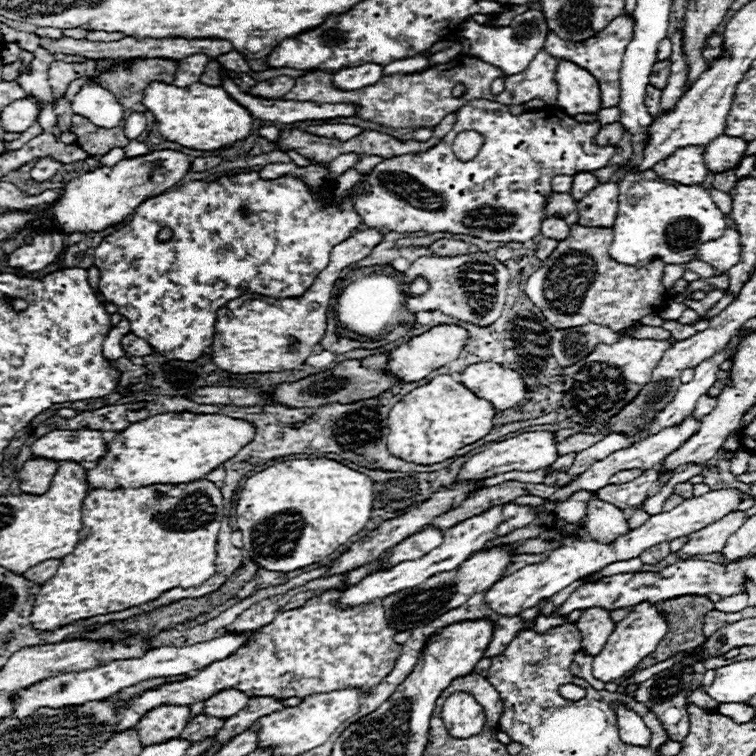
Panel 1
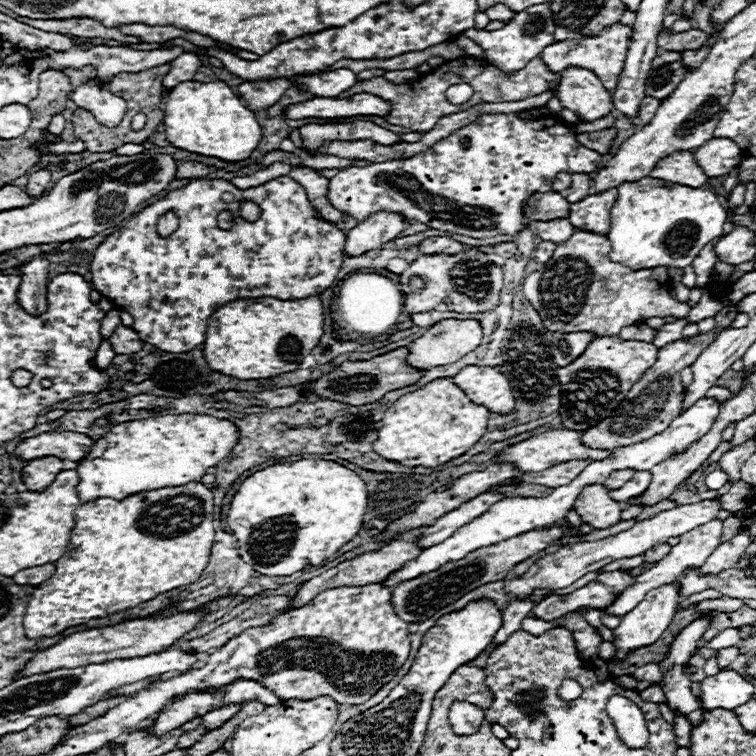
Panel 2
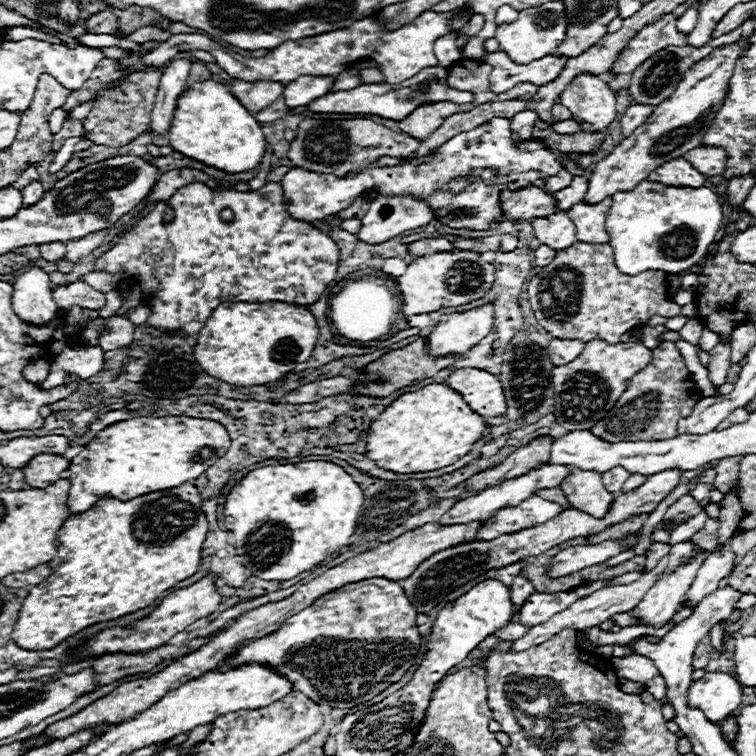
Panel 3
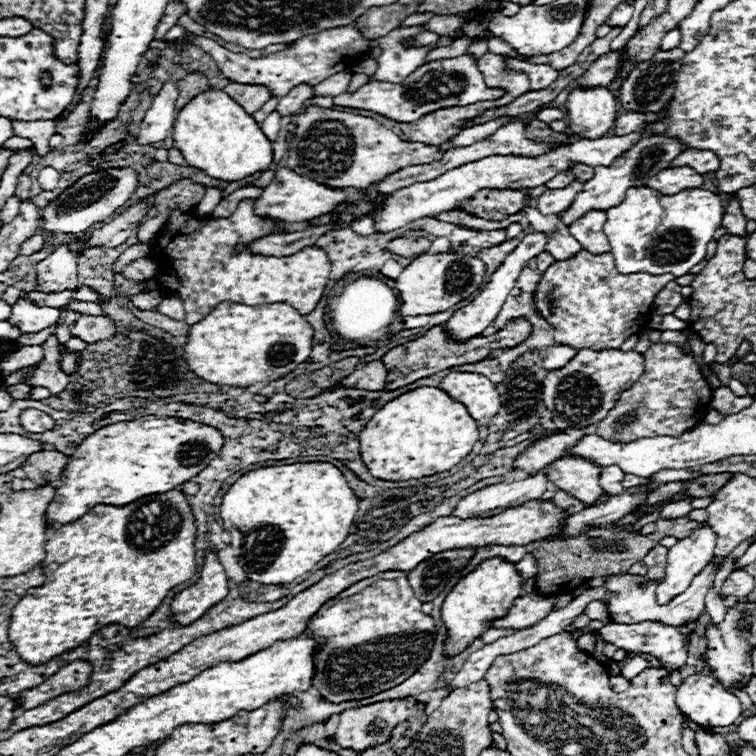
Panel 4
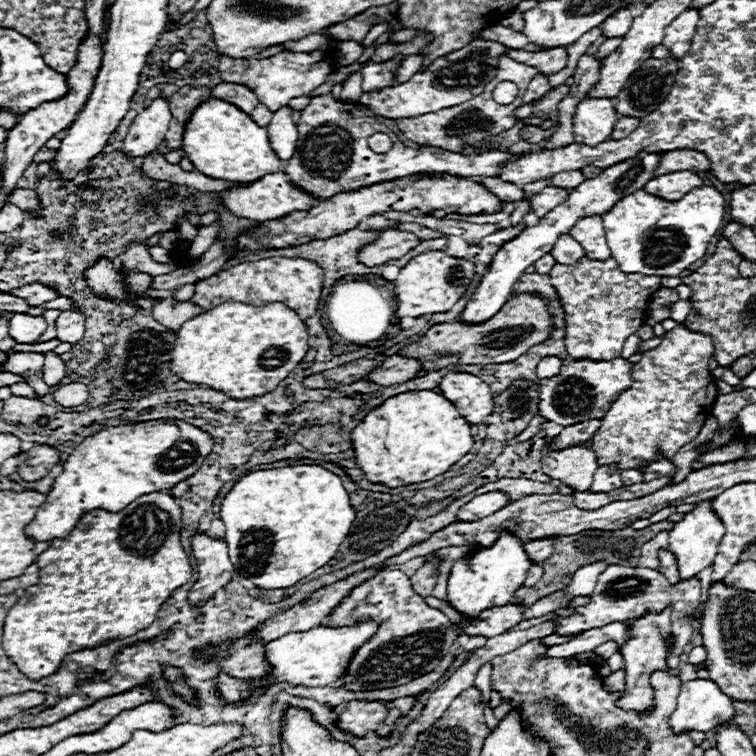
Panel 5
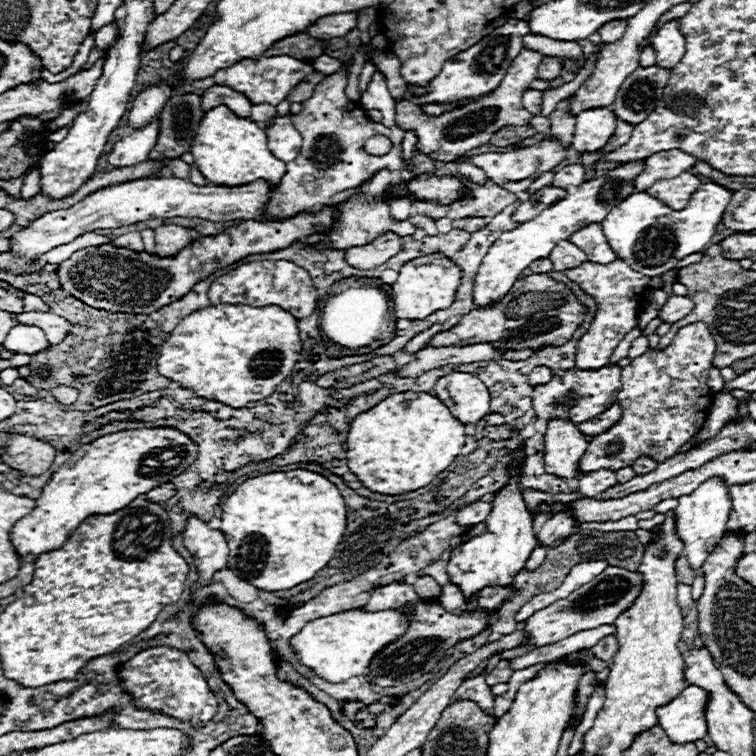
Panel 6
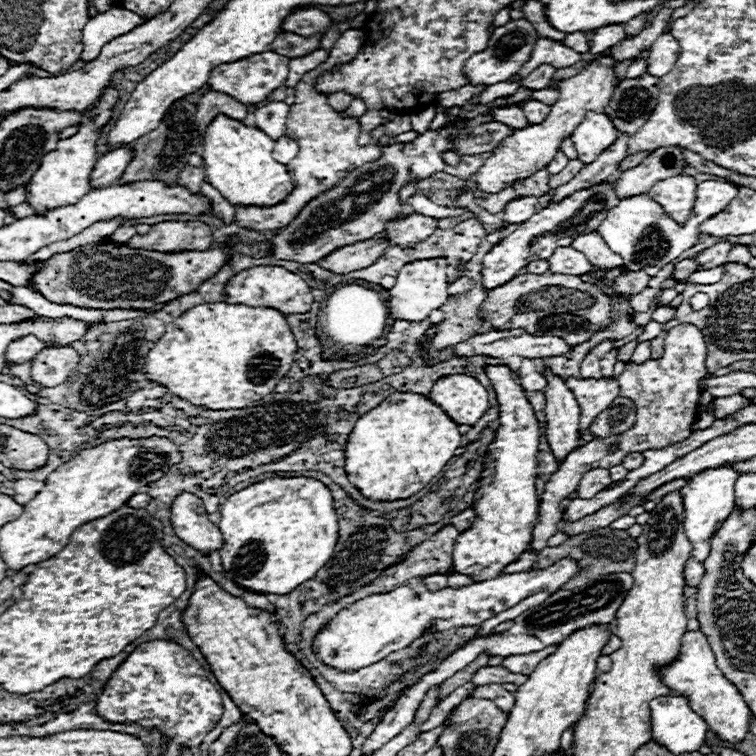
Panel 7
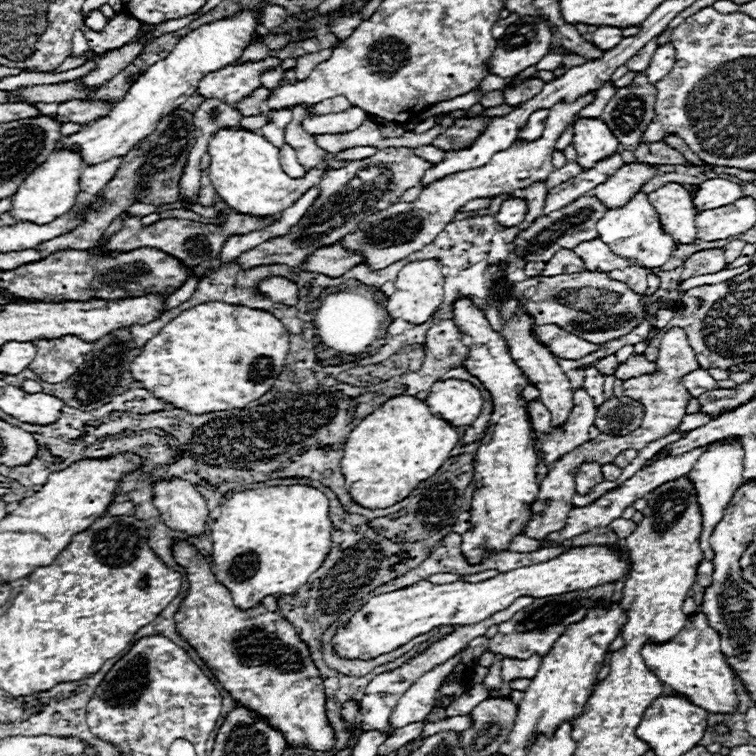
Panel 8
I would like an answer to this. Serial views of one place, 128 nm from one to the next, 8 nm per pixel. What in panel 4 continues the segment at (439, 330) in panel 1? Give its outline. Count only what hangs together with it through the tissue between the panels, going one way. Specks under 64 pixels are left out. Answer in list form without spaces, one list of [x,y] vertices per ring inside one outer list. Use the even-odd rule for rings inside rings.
[[[534,230],[528,232],[528,234],[522,238],[522,242],[506,256],[506,260],[502,262],[502,266],[490,276],[490,280],[488,280],[486,286],[480,290],[480,294],[478,294],[468,306],[464,306],[462,310],[456,310],[456,312],[452,314],[452,318],[444,324],[444,326],[446,326],[446,332],[448,332],[452,338],[456,338],[456,340],[466,340],[466,338],[472,338],[472,336],[482,334],[488,326],[492,326],[492,322],[496,320],[496,316],[498,316],[500,310],[502,310],[502,304],[504,304],[506,296],[508,296],[510,290],[514,288],[514,284],[516,284],[522,268],[526,266],[526,262],[528,262],[530,258],[536,258],[540,252],[546,250],[546,242],[548,242],[546,234],[534,232]]]

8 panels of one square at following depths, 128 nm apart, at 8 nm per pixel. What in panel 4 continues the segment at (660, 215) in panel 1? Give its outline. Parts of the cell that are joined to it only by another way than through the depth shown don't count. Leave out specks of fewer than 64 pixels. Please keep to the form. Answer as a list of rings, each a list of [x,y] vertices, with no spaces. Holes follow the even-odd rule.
[[[630,188],[626,198],[606,210],[604,234],[610,242],[610,254],[622,274],[672,274],[684,276],[692,266],[706,258],[706,244],[716,228],[722,226],[724,202],[718,194],[704,188],[682,190],[674,196],[660,194],[652,188]],[[668,230],[668,238],[660,238]]]

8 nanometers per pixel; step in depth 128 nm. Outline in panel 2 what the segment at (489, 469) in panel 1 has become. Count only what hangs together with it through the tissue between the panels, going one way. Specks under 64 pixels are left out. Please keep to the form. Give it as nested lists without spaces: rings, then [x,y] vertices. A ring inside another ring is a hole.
[[[550,430],[550,432],[544,432],[544,434],[536,434],[520,444],[514,444],[506,450],[502,450],[498,456],[496,456],[496,462],[514,462],[522,472],[542,472],[550,466],[556,466],[556,464],[562,464],[562,462],[570,462],[570,460],[592,460],[592,462],[598,462],[598,460],[606,460],[610,458],[612,452],[610,450],[598,450],[598,448],[588,448],[586,444],[582,444],[582,432],[576,432],[576,430]]]

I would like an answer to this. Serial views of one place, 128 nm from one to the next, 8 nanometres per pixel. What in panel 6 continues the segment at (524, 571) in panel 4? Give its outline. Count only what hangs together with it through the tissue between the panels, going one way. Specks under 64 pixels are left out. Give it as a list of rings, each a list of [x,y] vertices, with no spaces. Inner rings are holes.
[[[566,508],[562,512],[556,512],[552,518],[548,518],[548,522],[536,534],[536,540],[542,542],[544,546],[550,546],[550,542],[554,542],[558,538],[566,538],[574,530],[576,530],[576,520],[574,520],[572,512]]]

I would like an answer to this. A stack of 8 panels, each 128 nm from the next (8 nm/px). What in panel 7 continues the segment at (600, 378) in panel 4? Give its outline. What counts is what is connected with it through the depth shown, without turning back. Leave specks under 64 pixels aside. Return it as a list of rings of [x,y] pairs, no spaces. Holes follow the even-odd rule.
[[[568,378],[566,386],[574,392],[574,398],[580,406],[580,434],[588,434],[590,422],[610,406],[610,402],[618,396],[616,380],[584,380],[584,378]],[[526,394],[526,398],[528,398],[528,402],[532,404],[532,408],[534,408],[534,414],[536,414],[536,418],[540,420],[540,422],[546,422],[546,416],[544,416],[544,394]]]

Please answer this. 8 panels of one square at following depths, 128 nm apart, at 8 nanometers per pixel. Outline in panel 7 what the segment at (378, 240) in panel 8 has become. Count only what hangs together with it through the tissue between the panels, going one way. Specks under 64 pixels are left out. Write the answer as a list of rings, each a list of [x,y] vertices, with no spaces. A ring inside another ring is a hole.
[[[596,58],[578,76],[574,76],[570,80],[554,82],[554,88],[560,92],[558,100],[554,102],[554,112],[550,112],[542,124],[514,130],[512,136],[502,140],[502,144],[496,150],[492,150],[492,156],[484,162],[484,166],[466,180],[468,188],[496,194],[508,186],[514,186],[514,184],[530,178],[538,170],[546,168],[554,160],[554,154],[558,152],[560,144],[566,138],[570,138],[574,128],[578,126],[578,122],[582,122],[584,114],[590,110],[602,110],[606,106],[606,102],[610,100],[612,90],[614,90],[614,72],[610,70],[610,64],[612,64],[612,58]],[[418,212],[408,216],[396,216],[394,220],[386,222],[386,228],[380,236],[388,238],[392,246],[400,248],[414,248],[432,236],[438,230],[438,218],[422,216]]]

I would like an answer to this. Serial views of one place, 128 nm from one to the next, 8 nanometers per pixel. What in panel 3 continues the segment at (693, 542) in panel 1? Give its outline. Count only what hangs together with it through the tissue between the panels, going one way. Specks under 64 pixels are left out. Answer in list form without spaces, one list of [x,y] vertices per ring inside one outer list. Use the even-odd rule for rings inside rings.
[[[690,540],[680,542],[680,544],[674,544],[672,550],[670,550],[670,554],[666,554],[666,558],[662,558],[662,562],[658,562],[658,566],[656,566],[654,570],[646,572],[640,580],[636,580],[636,582],[632,582],[632,584],[626,584],[626,586],[608,586],[608,588],[596,590],[596,592],[592,592],[592,594],[580,598],[578,602],[570,604],[570,606],[568,606],[566,610],[562,610],[560,614],[554,614],[554,618],[550,618],[548,622],[542,622],[542,624],[538,624],[538,626],[532,626],[526,636],[514,640],[512,650],[528,650],[530,646],[538,646],[538,644],[546,642],[546,638],[552,638],[554,634],[558,634],[558,632],[564,630],[564,628],[586,630],[586,628],[598,626],[600,622],[606,622],[606,620],[608,620],[612,614],[616,614],[616,612],[628,612],[628,610],[632,610],[632,608],[644,598],[646,590],[650,590],[650,586],[654,586],[654,582],[660,578],[660,574],[662,574],[664,570],[672,570],[672,568],[680,562],[682,556],[690,554],[690,550],[692,550],[692,542],[690,542]]]

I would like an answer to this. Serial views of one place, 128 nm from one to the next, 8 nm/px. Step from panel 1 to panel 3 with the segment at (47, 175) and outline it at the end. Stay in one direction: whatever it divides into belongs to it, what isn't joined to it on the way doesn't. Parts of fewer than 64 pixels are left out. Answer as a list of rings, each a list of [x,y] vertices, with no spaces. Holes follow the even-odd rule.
[[[40,182],[30,184],[28,188],[22,190],[22,208],[30,208],[30,206],[34,206],[36,202],[42,200],[42,196],[44,196],[44,190],[42,190]]]

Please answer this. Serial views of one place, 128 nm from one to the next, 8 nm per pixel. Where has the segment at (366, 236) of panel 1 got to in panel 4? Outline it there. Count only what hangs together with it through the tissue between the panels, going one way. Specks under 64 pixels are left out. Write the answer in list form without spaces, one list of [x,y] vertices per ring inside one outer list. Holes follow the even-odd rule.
[[[632,132],[628,136],[606,136],[600,138],[598,142],[586,142],[582,138],[574,138],[572,142],[564,144],[564,146],[556,146],[546,154],[534,156],[534,158],[526,158],[526,156],[488,156],[470,164],[464,164],[460,168],[448,170],[446,174],[442,174],[436,180],[430,182],[416,182],[412,186],[406,186],[402,190],[396,190],[384,208],[374,210],[374,214],[370,214],[376,220],[376,230],[380,232],[388,232],[394,228],[404,226],[406,222],[412,222],[416,218],[424,218],[424,216],[432,216],[438,212],[448,212],[454,210],[460,200],[476,194],[482,188],[510,188],[510,190],[526,190],[526,188],[536,188],[546,184],[550,178],[554,178],[556,174],[560,174],[562,170],[570,170],[574,164],[586,164],[586,166],[610,166],[614,162],[614,158],[622,156],[626,150],[630,150],[630,146],[634,146],[640,140],[642,132]],[[220,302],[206,318],[190,326],[188,342],[184,344],[184,360],[188,364],[188,370],[194,372],[198,378],[210,382],[210,384],[224,384],[234,388],[250,388],[256,384],[270,384],[278,378],[284,378],[288,372],[292,372],[298,364],[306,362],[312,350],[312,326],[304,320],[304,316],[284,304],[260,304],[260,306],[246,306],[238,302]]]

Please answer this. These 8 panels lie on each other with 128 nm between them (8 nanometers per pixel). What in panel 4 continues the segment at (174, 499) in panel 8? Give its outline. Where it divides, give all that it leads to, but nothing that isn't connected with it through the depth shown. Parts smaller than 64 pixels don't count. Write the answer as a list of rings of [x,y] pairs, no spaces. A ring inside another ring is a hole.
[[[208,550],[198,582],[174,596],[172,610],[178,622],[190,624],[198,620],[210,606],[228,594],[228,576],[214,550]]]

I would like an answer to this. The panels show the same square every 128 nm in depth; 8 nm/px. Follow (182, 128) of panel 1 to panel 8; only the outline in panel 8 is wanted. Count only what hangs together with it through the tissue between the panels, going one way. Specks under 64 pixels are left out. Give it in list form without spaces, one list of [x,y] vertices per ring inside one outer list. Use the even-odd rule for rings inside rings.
[[[224,128],[220,130],[208,144],[208,154],[210,154],[210,180],[212,186],[216,188],[218,196],[236,212],[256,216],[256,218],[270,218],[280,214],[284,208],[294,204],[308,188],[318,184],[326,172],[326,166],[332,158],[342,158],[342,160],[362,160],[368,158],[376,152],[372,146],[356,146],[342,150],[338,154],[326,154],[326,160],[312,168],[306,176],[306,180],[294,180],[290,178],[278,158],[278,148],[272,146],[264,136],[258,136],[248,130],[230,130]]]

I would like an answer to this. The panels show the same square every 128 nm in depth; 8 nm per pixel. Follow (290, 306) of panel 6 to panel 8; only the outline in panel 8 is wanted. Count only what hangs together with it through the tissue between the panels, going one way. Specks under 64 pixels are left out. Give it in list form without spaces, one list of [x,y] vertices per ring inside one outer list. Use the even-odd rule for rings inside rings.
[[[266,278],[264,282],[260,282],[258,288],[260,288],[260,292],[264,292],[274,302],[284,302],[284,304],[296,304],[298,302],[296,284],[286,280],[286,278]]]

